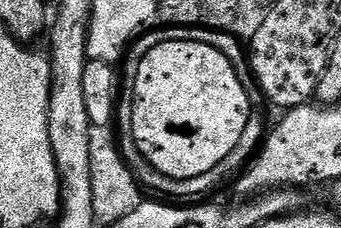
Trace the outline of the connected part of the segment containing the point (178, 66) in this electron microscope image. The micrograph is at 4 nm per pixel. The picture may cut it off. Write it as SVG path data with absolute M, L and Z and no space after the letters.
M173 39L156 45L156 49L140 61L140 69L136 69L132 105L134 140L144 158L160 169L160 173L173 179L200 177L200 173L216 169L216 165L224 162L228 153L240 145L250 112L248 93L244 93L244 85L240 85L236 69L232 69L232 61L228 61L220 49L212 49L212 45L191 39Z

